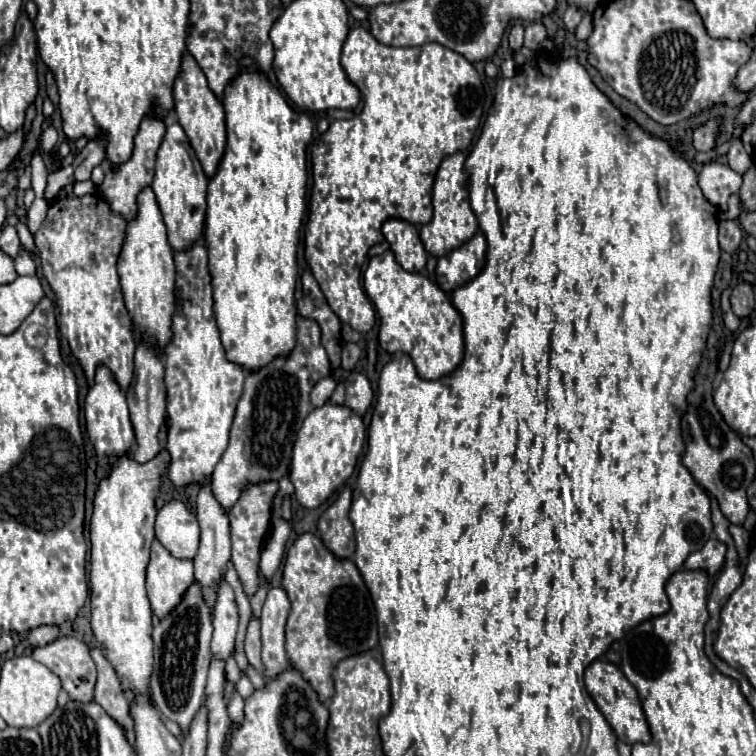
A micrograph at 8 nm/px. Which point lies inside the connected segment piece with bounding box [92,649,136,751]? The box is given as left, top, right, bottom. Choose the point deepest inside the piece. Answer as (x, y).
(108, 693)

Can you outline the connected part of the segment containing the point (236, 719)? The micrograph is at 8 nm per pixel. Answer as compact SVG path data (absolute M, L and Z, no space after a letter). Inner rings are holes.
M234 693L234 697L230 699L228 717L230 717L232 725L240 725L240 719L244 717L244 699L238 693Z

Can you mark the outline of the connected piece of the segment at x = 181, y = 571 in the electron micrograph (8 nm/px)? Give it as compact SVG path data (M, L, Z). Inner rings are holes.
M158 541L152 545L146 569L146 589L152 613L158 619L172 613L172 607L184 599L184 591L194 583L194 567L188 559L174 559Z

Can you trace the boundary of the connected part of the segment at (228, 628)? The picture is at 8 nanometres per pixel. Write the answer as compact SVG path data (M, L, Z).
M222 581L218 587L218 599L214 607L214 637L210 643L214 659L228 659L234 651L234 637L238 627L238 607L234 601L232 587Z

